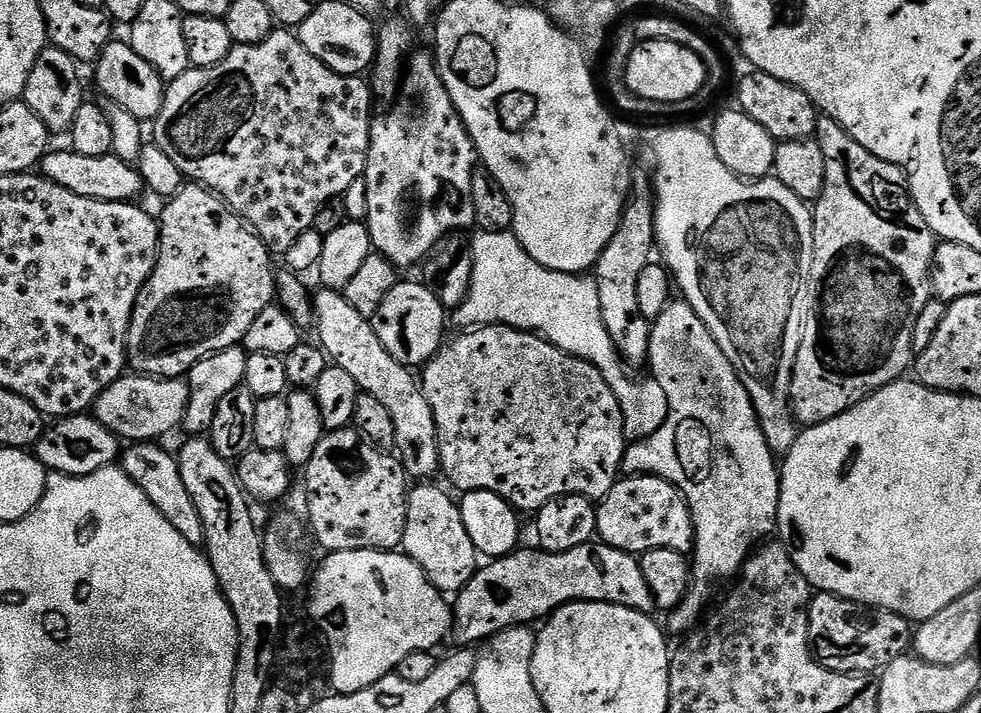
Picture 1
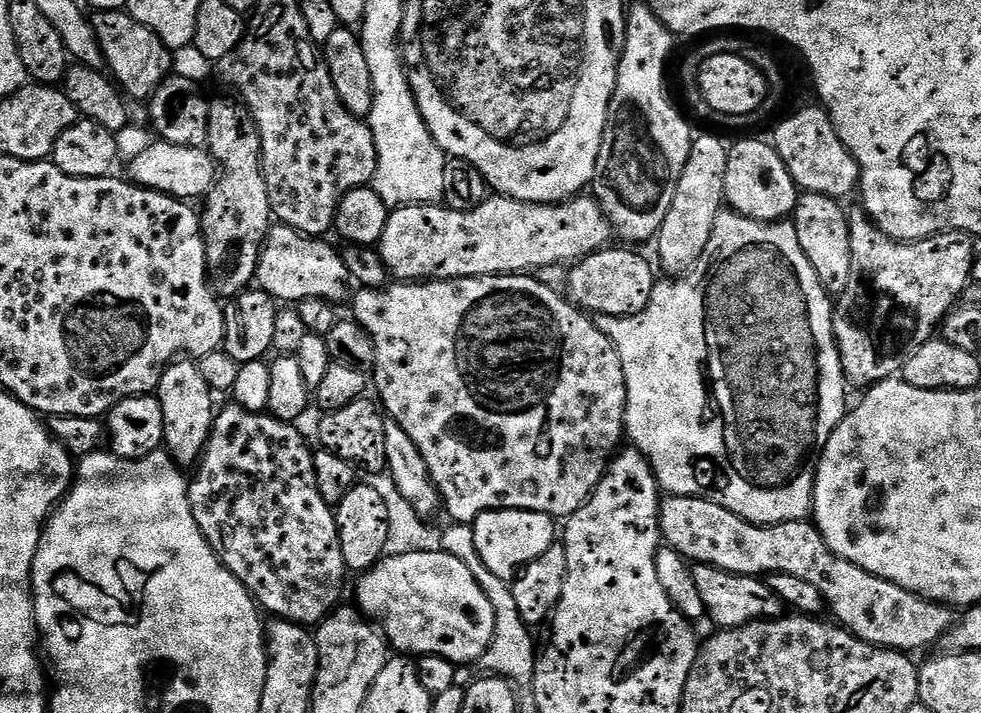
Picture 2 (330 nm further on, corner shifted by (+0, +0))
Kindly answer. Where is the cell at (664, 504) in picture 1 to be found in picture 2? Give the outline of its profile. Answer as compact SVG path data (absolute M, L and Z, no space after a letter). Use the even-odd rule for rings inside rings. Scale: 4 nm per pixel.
M665 495L660 501L660 534L667 547L678 550L685 560L696 564L712 564L734 574L767 578L777 572L794 574L794 578L802 578L802 582L810 582L824 596L824 603L837 621L847 628L853 636L864 640L867 644L876 644L880 648L893 648L896 652L916 654L919 648L939 645L940 639L951 630L954 623L954 612L947 604L937 604L927 600L910 590L902 590L889 580L878 578L862 566L854 566L846 558L834 552L824 541L824 535L815 523L808 520L791 520L785 524L751 524L738 514L718 506L701 496Z

